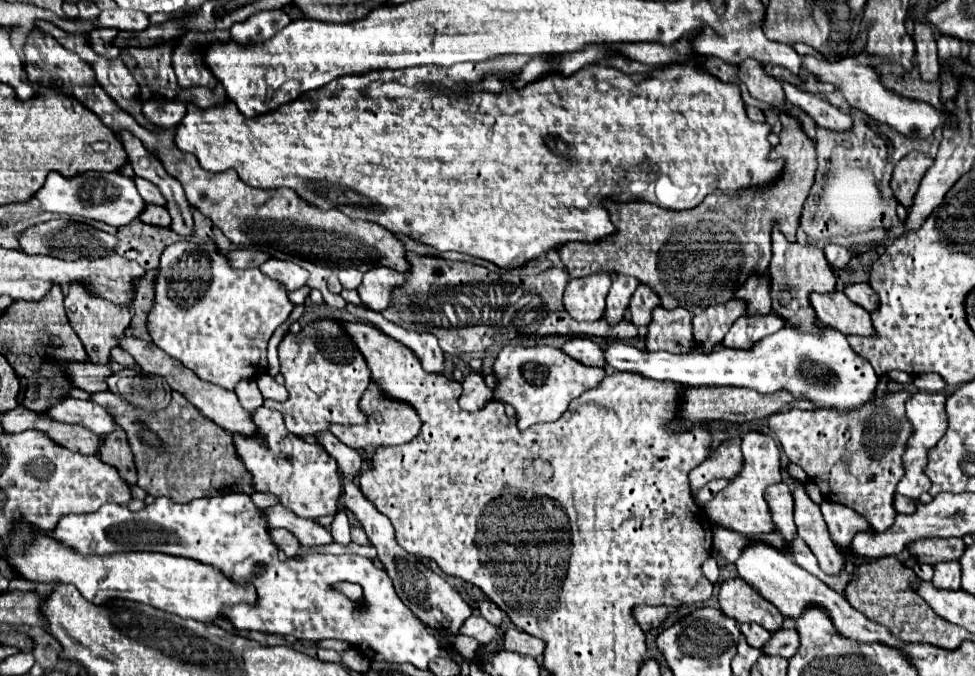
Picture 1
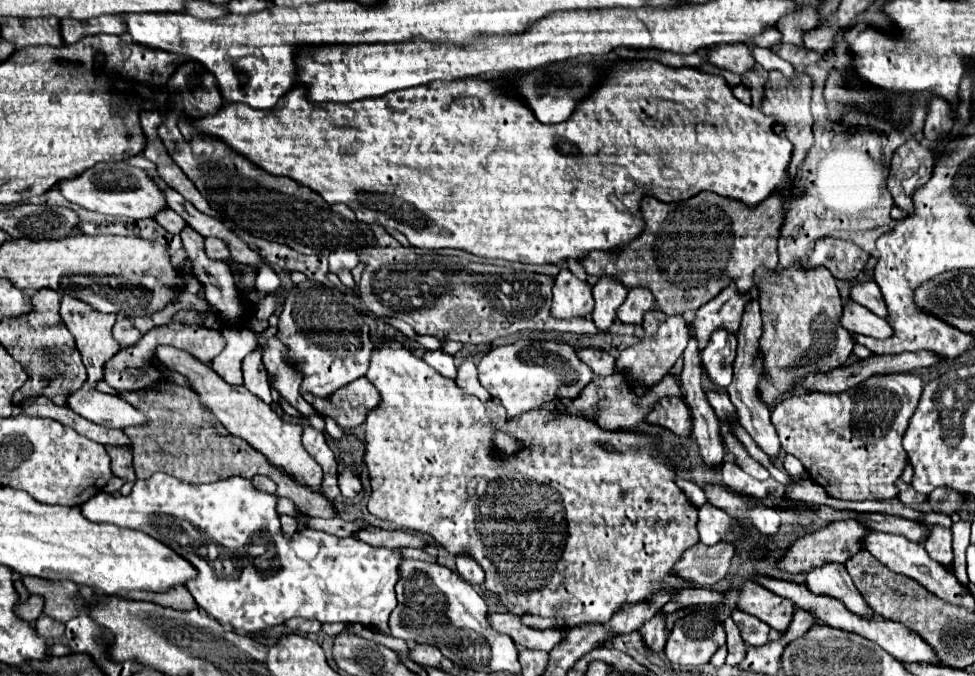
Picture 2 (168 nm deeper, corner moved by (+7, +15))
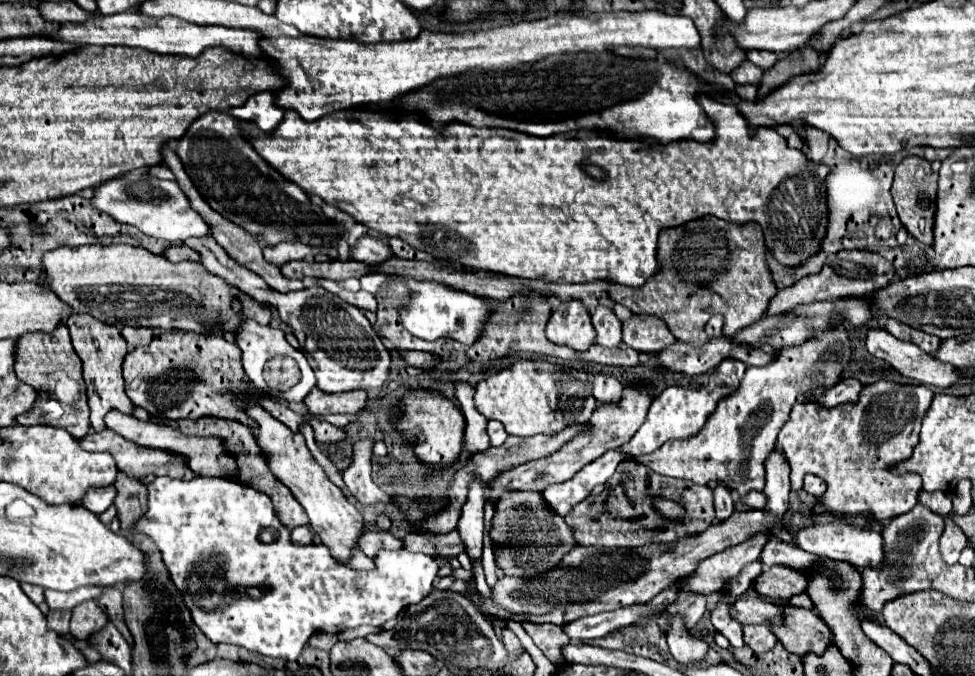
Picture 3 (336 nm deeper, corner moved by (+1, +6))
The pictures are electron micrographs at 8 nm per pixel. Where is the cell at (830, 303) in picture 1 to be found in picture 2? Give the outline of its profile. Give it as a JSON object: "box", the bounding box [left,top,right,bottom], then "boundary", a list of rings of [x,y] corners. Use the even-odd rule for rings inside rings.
{"box":[839,300,891,338],"boundary":[[[855,300],[845,302],[839,322],[843,328],[847,328],[849,332],[855,332],[855,334],[865,334],[871,338],[889,338],[891,336],[889,324],[883,318],[879,318],[877,314],[869,312],[865,306],[857,304]]]}

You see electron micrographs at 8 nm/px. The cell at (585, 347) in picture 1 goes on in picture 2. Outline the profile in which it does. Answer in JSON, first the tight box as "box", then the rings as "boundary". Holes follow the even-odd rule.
{"box":[575,348,615,376],"boundary":[[[577,348],[575,352],[581,358],[581,362],[585,362],[595,374],[599,374],[599,376],[613,374],[615,358],[611,354],[607,354],[603,350],[597,350],[597,348]]]}

